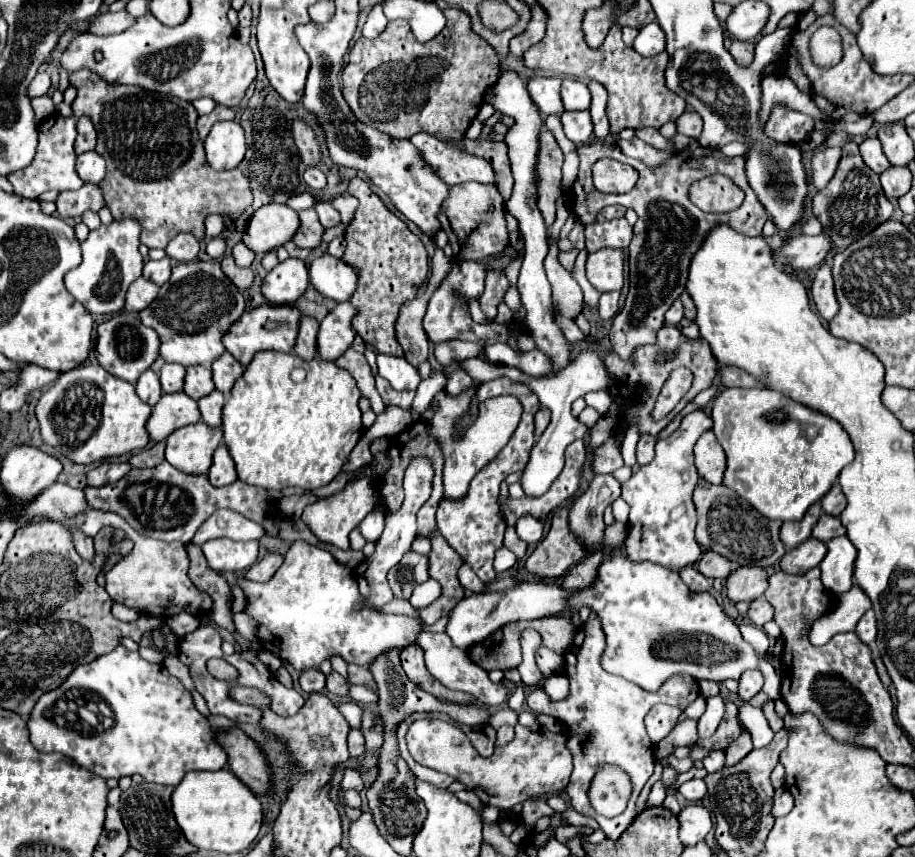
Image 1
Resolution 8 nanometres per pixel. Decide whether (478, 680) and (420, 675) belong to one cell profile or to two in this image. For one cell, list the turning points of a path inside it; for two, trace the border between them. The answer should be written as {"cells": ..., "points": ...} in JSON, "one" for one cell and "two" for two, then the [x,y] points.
{"cells":"two","points":[[416,643],[424,650],[424,661],[427,670],[449,690],[467,693],[470,698]]}

